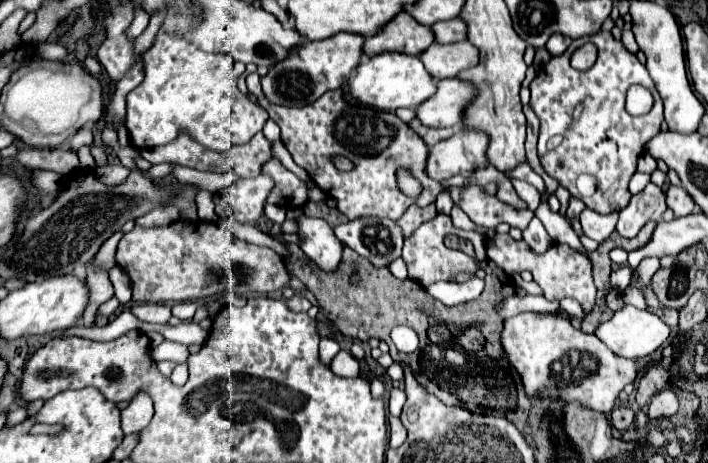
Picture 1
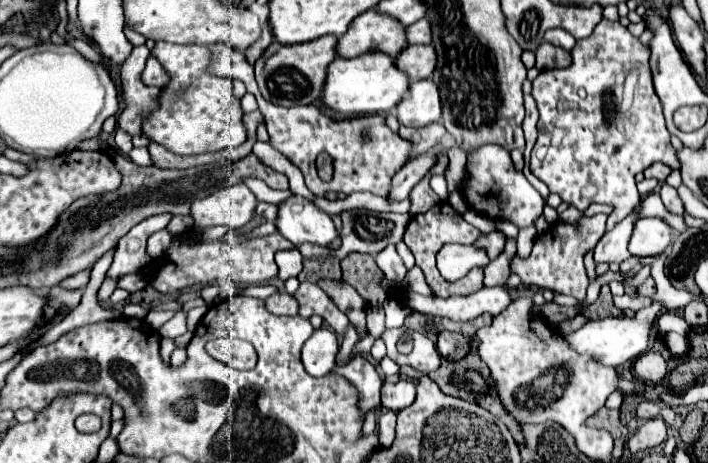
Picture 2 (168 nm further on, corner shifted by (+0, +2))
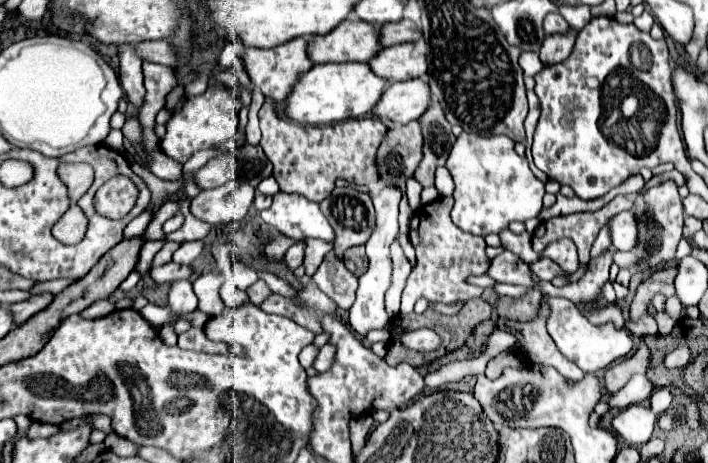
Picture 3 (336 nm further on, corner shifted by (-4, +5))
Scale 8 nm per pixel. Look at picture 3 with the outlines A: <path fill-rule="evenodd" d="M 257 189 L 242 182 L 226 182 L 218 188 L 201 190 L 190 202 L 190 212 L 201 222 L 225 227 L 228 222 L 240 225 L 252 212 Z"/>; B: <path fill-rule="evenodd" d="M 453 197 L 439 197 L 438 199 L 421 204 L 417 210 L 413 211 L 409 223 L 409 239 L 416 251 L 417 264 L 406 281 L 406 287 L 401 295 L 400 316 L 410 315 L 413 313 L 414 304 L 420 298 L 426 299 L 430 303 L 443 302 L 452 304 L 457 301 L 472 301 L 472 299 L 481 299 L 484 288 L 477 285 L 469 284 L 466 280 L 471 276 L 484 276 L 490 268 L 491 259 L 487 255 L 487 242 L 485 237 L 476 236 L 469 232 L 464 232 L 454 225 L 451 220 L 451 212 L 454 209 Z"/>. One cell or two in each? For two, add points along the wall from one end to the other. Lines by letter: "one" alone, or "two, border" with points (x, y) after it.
A: one
B: one

